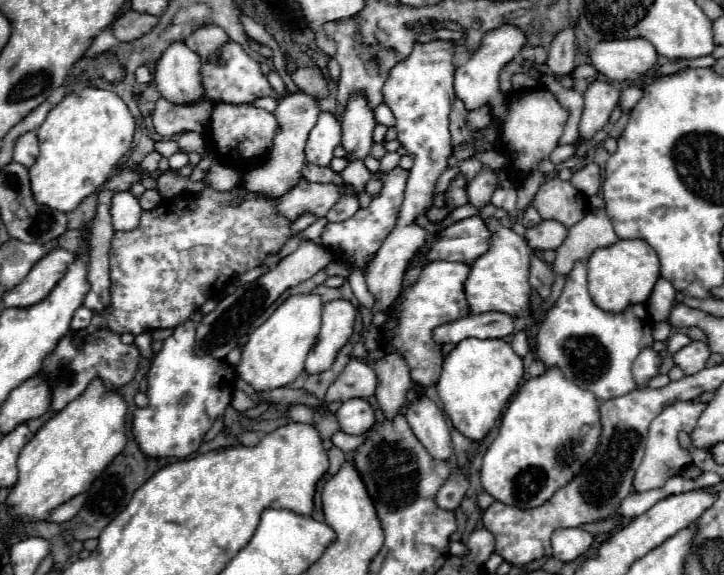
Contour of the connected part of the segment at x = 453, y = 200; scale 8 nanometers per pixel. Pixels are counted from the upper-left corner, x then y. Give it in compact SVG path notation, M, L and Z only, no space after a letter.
M456 174L446 190L446 208L454 210L458 206L464 206L468 204L468 194L466 194L466 178L464 174Z

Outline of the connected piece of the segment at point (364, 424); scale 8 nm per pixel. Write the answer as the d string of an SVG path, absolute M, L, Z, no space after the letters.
M352 398L342 402L342 406L336 412L340 430L352 436L360 436L374 424L374 410L364 398Z

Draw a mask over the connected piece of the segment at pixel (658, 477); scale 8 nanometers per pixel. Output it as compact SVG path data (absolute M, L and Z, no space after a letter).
M676 402L676 404L668 406L658 418L654 418L654 422L650 424L648 444L646 444L646 452L644 452L642 464L638 466L636 476L634 476L634 488L636 488L636 492L660 488L668 478L680 474L680 470L692 462L690 452L684 450L684 448L680 446L680 442L678 442L678 432L680 432L680 430L686 430L686 432L694 430L694 426L696 426L696 422L698 422L698 414L702 414L704 408L706 408L706 404Z

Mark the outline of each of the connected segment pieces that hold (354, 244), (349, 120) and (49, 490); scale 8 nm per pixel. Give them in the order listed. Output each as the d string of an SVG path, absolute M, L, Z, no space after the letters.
M394 168L392 172L388 172L382 182L384 188L380 192L378 198L372 198L368 208L358 210L352 218L348 218L346 222L338 222L338 224L328 224L322 232L322 242L338 254L352 254L354 256L354 266L360 270L366 270L366 262L376 254L376 250L380 248L382 240L388 236L388 232L392 232L398 214L400 214L400 206L404 200L404 188L406 188L406 178L408 172L402 168Z
M354 94L342 116L342 146L348 160L364 160L374 144L372 130L376 126L372 108L364 94Z
M94 378L76 400L46 420L18 456L18 482L8 496L12 516L46 520L56 506L86 492L86 486L124 450L128 442L126 414L126 398Z

